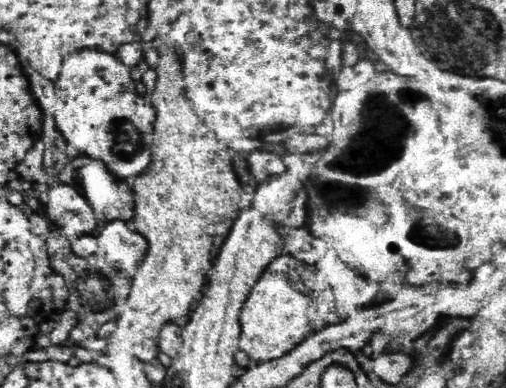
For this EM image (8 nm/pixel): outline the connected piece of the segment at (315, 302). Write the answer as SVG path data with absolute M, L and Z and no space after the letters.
M278 255L254 281L250 295L240 309L242 333L238 349L244 351L254 363L284 357L310 333L320 331L332 323L340 323L342 317L338 315L336 307L338 303L332 299L328 283L316 267L302 263L292 255Z

